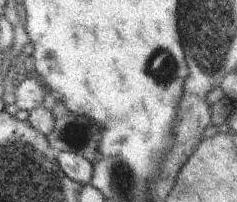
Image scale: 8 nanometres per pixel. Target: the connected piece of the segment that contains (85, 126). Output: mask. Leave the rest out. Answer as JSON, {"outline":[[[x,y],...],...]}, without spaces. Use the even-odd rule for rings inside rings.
{"outline":[[[59,98],[51,112],[54,116],[54,127],[49,136],[51,148],[56,153],[63,151],[77,153],[91,164],[95,163],[100,133],[97,125],[91,119],[75,115],[69,109],[65,109],[63,101]]]}

